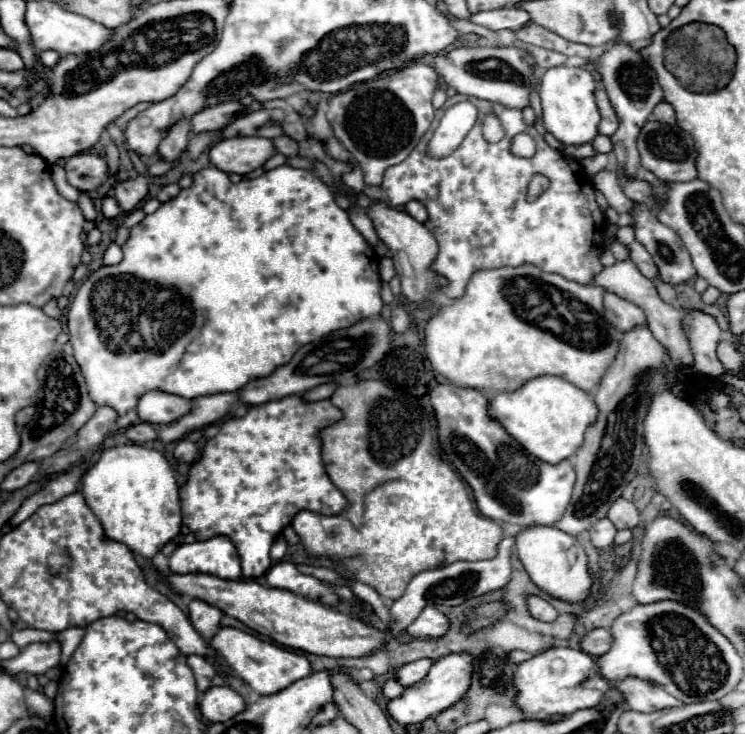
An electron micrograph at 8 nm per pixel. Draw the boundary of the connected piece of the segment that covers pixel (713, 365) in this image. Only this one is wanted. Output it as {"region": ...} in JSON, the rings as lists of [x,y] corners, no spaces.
{"region":[[[686,311],[684,325],[690,327],[688,339],[694,351],[694,367],[702,375],[722,377],[726,369],[724,365],[720,365],[716,357],[716,343],[722,339],[722,331],[718,323],[702,311]]]}

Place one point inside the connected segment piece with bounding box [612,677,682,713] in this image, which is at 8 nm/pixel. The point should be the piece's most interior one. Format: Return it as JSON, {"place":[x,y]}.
{"place":[640,695]}

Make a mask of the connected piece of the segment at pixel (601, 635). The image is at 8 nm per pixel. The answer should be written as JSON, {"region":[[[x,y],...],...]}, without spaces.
{"region":[[[592,629],[590,633],[586,633],[582,637],[580,647],[588,655],[600,657],[600,655],[604,655],[612,647],[612,633],[608,629]]]}

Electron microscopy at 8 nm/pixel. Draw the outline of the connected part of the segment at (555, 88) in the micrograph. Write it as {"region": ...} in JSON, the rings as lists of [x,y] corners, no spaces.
{"region":[[[558,65],[542,71],[540,75],[540,99],[542,99],[542,121],[546,131],[550,131],[558,141],[566,145],[590,143],[598,135],[600,113],[594,101],[596,81],[592,73],[584,67]]]}

